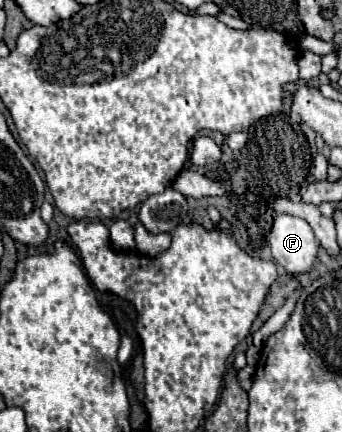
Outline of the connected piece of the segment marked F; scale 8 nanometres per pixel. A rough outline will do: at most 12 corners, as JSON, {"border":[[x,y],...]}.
{"border":[[274,216],[266,236],[274,260],[306,274],[318,258],[310,224]]}

